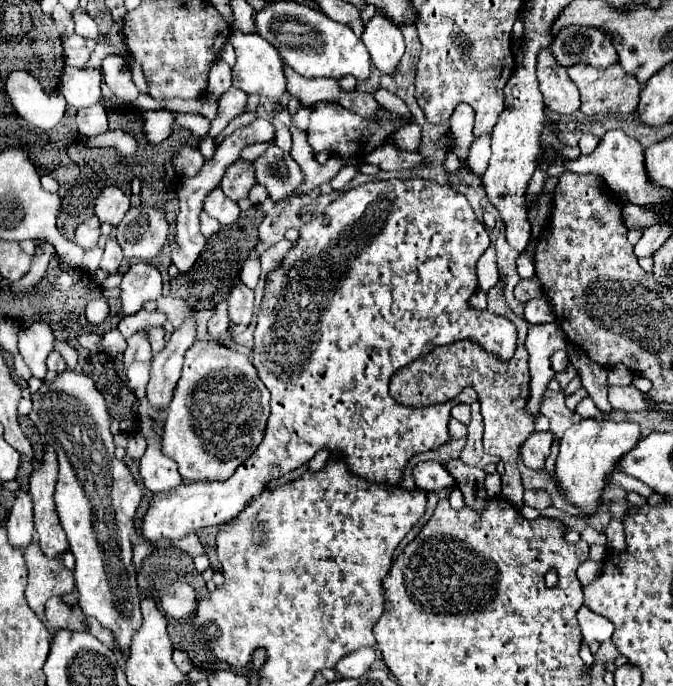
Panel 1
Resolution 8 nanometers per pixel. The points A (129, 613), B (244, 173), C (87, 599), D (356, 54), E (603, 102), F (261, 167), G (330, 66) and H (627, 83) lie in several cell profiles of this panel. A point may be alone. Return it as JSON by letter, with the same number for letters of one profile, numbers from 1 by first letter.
{"A":1,"B":2,"C":1,"D":3,"E":4,"F":5,"G":3,"H":4}

